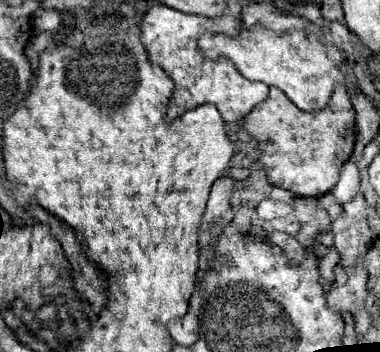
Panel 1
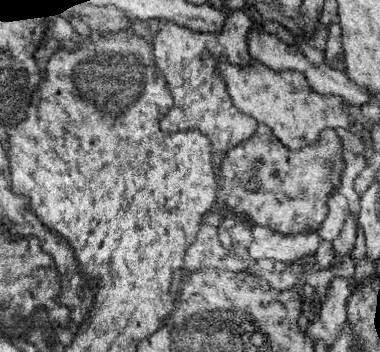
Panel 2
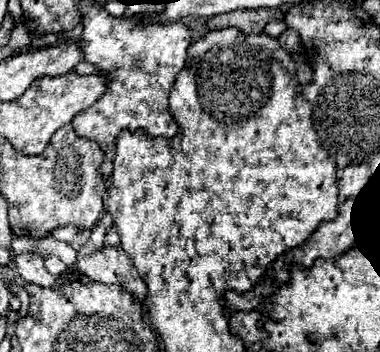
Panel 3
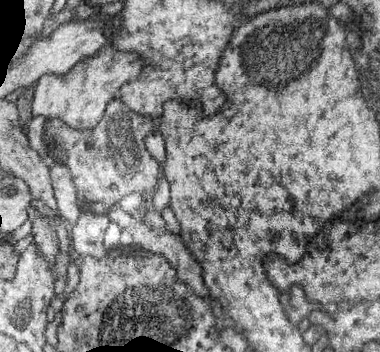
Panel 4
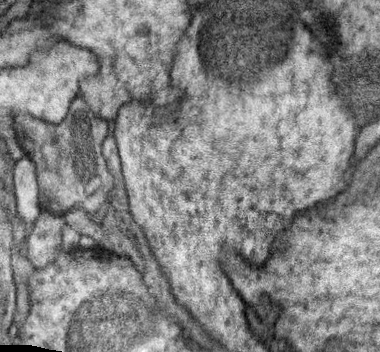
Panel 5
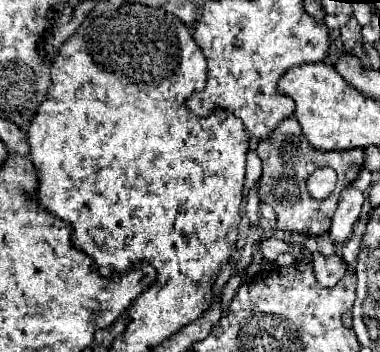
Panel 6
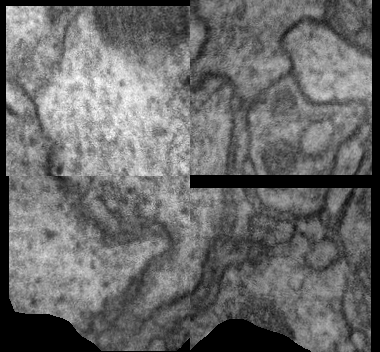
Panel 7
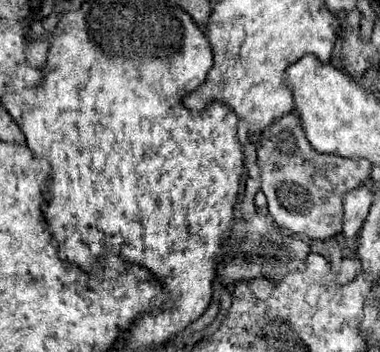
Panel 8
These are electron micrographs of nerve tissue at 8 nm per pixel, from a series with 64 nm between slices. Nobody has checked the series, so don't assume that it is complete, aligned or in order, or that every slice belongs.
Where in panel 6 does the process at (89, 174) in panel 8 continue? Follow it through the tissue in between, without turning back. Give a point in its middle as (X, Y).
(120, 157)

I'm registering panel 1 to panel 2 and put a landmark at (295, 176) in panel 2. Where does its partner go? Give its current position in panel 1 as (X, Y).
(310, 142)

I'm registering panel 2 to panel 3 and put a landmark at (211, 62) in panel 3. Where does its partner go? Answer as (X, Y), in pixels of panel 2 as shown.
(134, 58)

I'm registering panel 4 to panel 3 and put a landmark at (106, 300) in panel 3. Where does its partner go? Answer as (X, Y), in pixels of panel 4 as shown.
(156, 272)

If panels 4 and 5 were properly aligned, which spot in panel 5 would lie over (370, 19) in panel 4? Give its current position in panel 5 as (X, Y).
(335, 28)

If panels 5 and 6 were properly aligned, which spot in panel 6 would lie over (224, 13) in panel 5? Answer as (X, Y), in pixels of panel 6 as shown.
(154, 30)

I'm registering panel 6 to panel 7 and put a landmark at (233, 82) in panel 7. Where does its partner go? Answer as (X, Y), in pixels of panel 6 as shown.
(239, 113)

